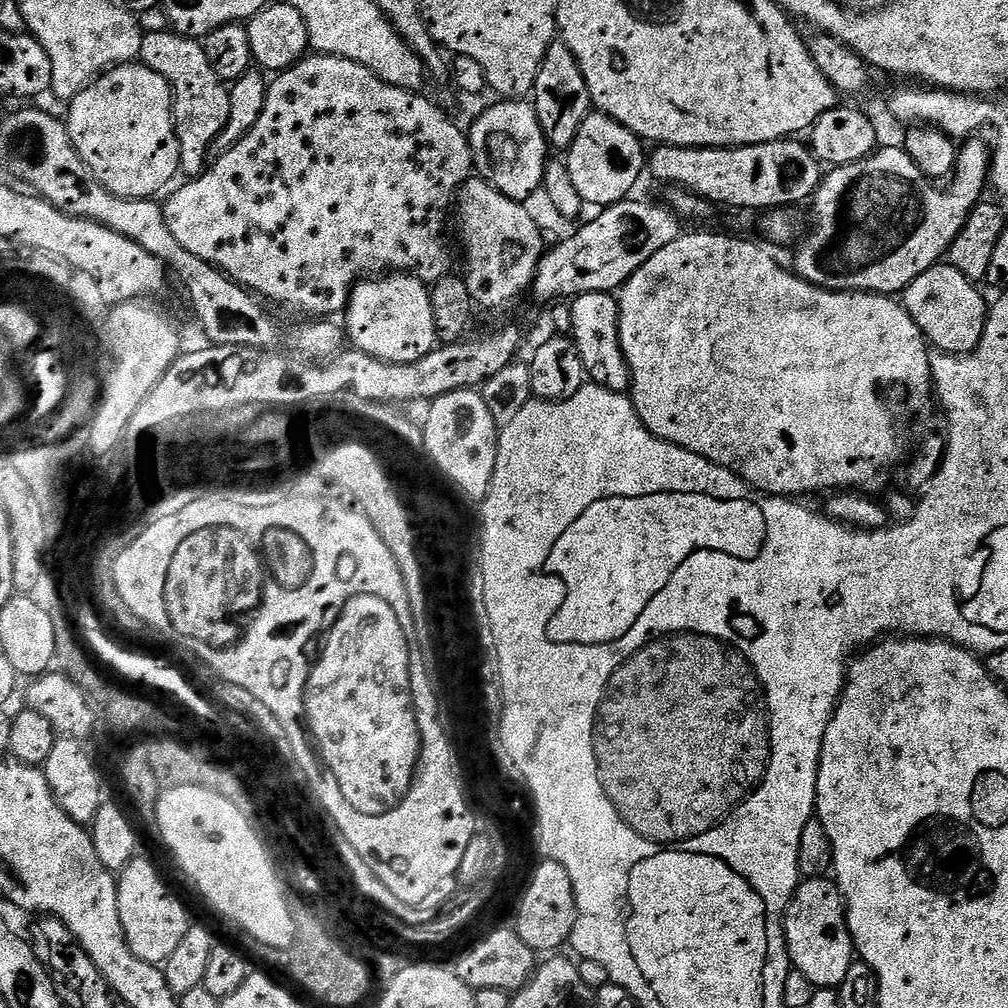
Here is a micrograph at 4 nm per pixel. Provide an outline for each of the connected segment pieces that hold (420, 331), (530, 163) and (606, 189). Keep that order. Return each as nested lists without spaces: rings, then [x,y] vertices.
[[[380,274],[359,281],[348,296],[347,316],[346,336],[351,347],[357,352],[370,354],[375,360],[385,360],[391,364],[418,362],[418,358],[430,354],[438,344],[429,285],[411,274]]]
[[[504,98],[493,108],[488,108],[472,124],[472,129],[467,129],[468,145],[472,147],[472,162],[479,179],[488,181],[492,187],[511,200],[527,201],[527,196],[532,196],[541,191],[544,183],[544,168],[550,161],[550,145],[548,139],[542,134],[542,126],[538,122],[538,114],[531,103],[524,98]]]
[[[596,110],[585,118],[574,142],[566,150],[571,181],[583,203],[588,206],[607,206],[629,199],[633,195],[632,187],[639,182],[640,175],[646,172],[646,152],[644,156],[643,147],[645,145],[640,137],[603,112]]]

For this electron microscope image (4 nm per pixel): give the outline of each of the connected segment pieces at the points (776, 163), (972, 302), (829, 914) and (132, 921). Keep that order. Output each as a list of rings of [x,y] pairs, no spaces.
[[[789,138],[787,140],[775,140],[774,142],[766,142],[765,144],[747,144],[746,146],[742,146],[741,148],[674,148],[671,146],[660,146],[655,149],[656,153],[651,153],[650,156],[650,172],[653,172],[654,175],[657,176],[660,180],[669,180],[667,183],[672,186],[679,186],[687,191],[690,191],[695,194],[695,196],[699,196],[701,200],[709,200],[713,206],[720,206],[720,204],[725,204],[728,208],[760,208],[759,210],[784,210],[789,206],[796,206],[792,204],[800,204],[803,202],[811,201],[812,197],[816,194],[816,188],[819,186],[822,179],[822,165],[819,160],[816,159],[814,153],[812,153],[811,147],[807,143],[799,144],[801,141],[796,138]]]
[[[941,262],[930,270],[926,270],[926,274],[914,278],[914,282],[910,282],[910,286],[902,293],[902,303],[910,314],[910,318],[914,318],[918,330],[922,330],[925,340],[935,351],[937,348],[940,354],[964,356],[967,352],[976,350],[984,333],[984,323],[988,320],[989,305],[984,304],[984,296],[976,288],[979,287],[973,281],[968,280],[966,274],[954,270],[952,264]]]
[[[808,878],[796,889],[784,913],[784,940],[788,944],[791,967],[806,974],[813,989],[839,989],[846,970],[852,965],[854,949],[844,896],[831,879]]]
[[[133,858],[119,873],[116,901],[124,940],[130,951],[147,964],[163,965],[170,954],[174,954],[178,942],[182,942],[182,934],[186,934],[190,927],[190,919],[187,910],[180,905],[179,898],[168,893],[159,870],[148,860]]]

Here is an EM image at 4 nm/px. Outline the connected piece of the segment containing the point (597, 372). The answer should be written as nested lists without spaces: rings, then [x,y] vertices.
[[[611,292],[582,294],[571,301],[573,328],[570,339],[582,358],[584,375],[591,383],[606,390],[627,393],[632,386],[632,375],[622,354],[620,341],[620,305]]]

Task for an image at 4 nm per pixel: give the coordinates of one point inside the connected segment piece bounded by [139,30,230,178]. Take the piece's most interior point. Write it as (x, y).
(200, 101)

